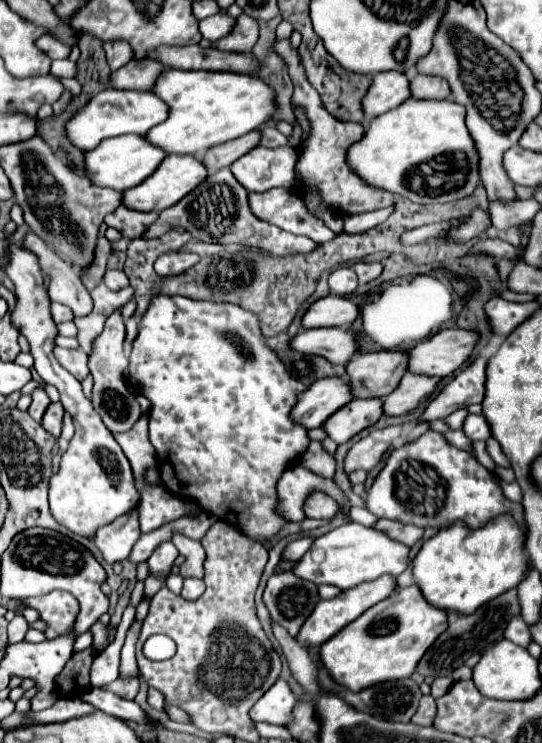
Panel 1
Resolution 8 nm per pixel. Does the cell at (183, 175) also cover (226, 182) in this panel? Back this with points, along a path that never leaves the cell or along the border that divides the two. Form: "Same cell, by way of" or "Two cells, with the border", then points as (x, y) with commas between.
Two cells, with the border (159, 212), (178, 203), (180, 199), (183, 199), (190, 191), (193, 191), (201, 182), (204, 182), (204, 179), (207, 179), (209, 174)

